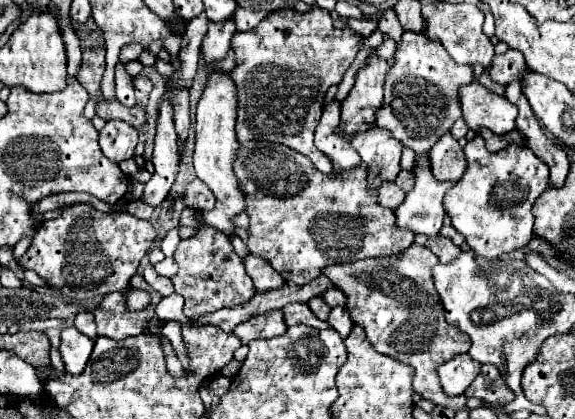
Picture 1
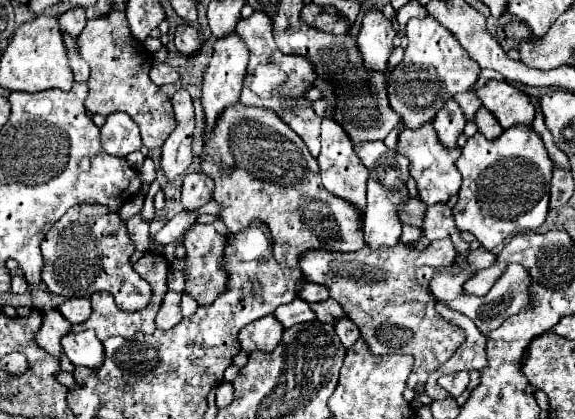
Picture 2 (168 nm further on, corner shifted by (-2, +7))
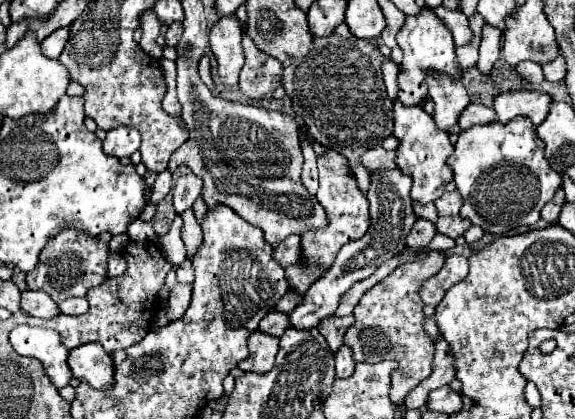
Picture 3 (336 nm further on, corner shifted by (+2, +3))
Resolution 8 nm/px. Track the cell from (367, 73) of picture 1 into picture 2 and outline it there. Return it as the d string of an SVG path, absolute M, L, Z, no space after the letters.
M369 10L363 18L361 32L357 38L363 66L371 74L387 74L389 70L389 56L393 52L393 40L395 30L391 26L391 20L387 20L379 10Z

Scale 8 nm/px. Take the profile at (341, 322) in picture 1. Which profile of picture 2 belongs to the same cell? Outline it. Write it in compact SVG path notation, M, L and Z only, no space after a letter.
M337 318L335 332L341 338L345 348L351 348L359 338L359 330L357 330L357 326L353 326L353 322L349 318Z

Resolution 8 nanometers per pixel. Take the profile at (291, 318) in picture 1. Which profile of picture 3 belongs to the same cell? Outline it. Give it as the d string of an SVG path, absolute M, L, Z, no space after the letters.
M269 312L263 320L261 320L261 326L257 328L259 332L263 334L269 334L269 336L275 336L279 338L289 326L289 320L287 320L287 314L281 314L281 312Z

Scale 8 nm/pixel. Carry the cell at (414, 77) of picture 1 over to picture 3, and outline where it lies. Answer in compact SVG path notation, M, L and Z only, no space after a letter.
M423 8L419 14L405 18L403 28L397 32L397 44L403 50L403 62L401 62L403 70L399 72L399 96L397 98L405 104L419 104L419 100L427 94L427 84L425 84L427 70L447 72L453 78L463 76L457 64L451 32L439 20L439 16L429 8Z

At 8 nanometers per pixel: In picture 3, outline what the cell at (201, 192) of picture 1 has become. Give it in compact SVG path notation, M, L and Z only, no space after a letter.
M185 174L177 180L173 188L173 206L177 214L183 214L183 210L193 206L193 202L201 194L201 188L203 188L203 182L195 174Z

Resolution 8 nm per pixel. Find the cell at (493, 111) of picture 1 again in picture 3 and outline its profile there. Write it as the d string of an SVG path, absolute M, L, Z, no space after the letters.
M517 90L517 92L503 92L493 100L493 108L501 122L509 122L515 116L527 116L535 126L539 126L547 114L551 96L537 90Z

